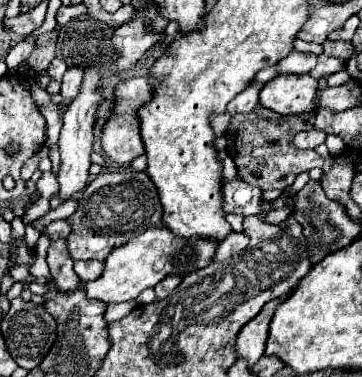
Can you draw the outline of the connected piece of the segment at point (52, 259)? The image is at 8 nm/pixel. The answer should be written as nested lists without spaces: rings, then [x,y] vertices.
[[[55,240],[47,252],[47,264],[51,268],[51,282],[59,292],[75,292],[83,282],[73,272],[73,260],[69,260],[65,240]]]

